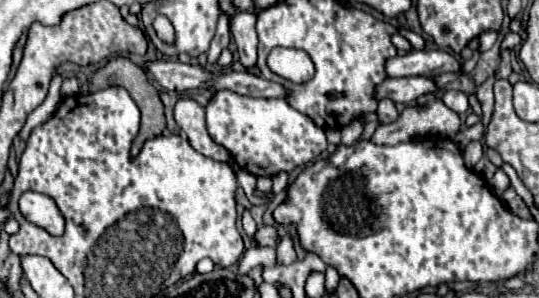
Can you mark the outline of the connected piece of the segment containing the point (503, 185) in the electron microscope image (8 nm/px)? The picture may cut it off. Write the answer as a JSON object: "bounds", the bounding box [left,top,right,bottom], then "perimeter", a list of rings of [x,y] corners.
{"bounds":[489,168,511,196],"perimeter":[[[499,168],[499,170],[495,172],[495,176],[493,176],[493,180],[489,180],[489,186],[491,186],[491,190],[493,190],[497,196],[501,196],[501,194],[511,186],[511,182],[509,182],[509,176]]]}

